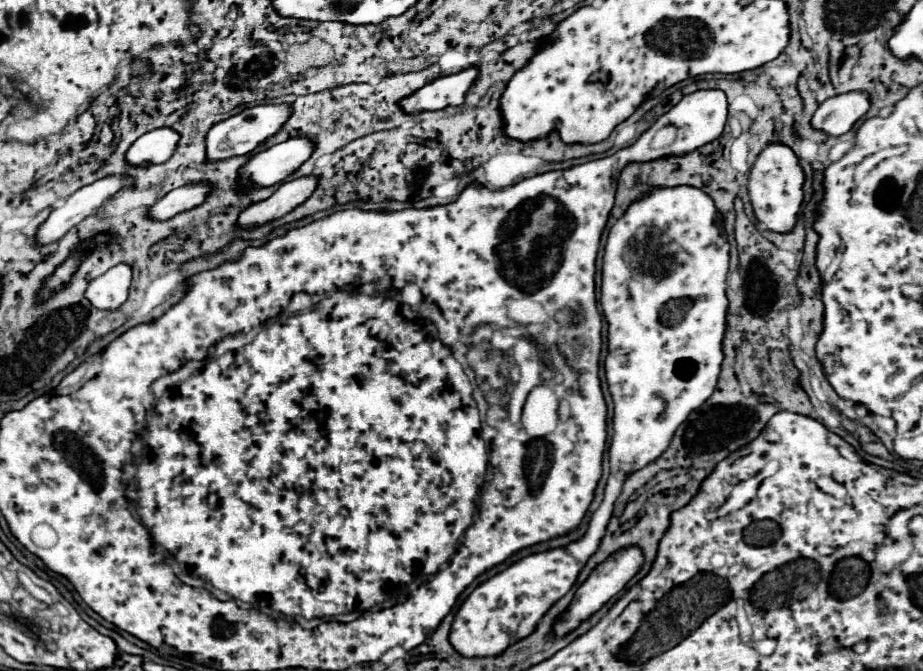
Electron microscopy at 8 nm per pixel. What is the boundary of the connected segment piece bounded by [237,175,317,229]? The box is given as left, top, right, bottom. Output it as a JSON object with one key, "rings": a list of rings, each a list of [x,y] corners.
{"rings":[[[313,175],[281,183],[279,189],[269,199],[253,203],[247,209],[243,209],[237,217],[237,227],[239,229],[261,227],[287,215],[297,205],[301,205],[315,191],[315,187],[317,187],[317,179]]]}

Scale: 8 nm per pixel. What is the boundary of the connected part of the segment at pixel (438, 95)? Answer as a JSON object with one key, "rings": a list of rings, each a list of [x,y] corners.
{"rings":[[[465,69],[455,75],[439,77],[415,93],[403,97],[397,105],[405,115],[419,115],[423,111],[435,111],[449,105],[461,105],[465,93],[473,85],[477,77],[477,69]]]}

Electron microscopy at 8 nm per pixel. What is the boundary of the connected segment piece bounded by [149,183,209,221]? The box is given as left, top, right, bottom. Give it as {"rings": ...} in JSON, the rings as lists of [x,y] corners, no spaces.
{"rings":[[[205,183],[173,189],[149,207],[149,219],[151,221],[167,221],[167,219],[175,217],[177,213],[189,211],[189,209],[201,205],[205,201],[207,193],[209,193],[209,187]]]}

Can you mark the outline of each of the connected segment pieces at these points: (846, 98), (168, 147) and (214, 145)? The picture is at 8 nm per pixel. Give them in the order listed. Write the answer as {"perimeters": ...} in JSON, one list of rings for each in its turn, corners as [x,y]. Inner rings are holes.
{"perimeters":[[[[851,91],[831,97],[819,105],[811,119],[811,127],[827,135],[845,135],[857,119],[861,119],[869,109],[869,97],[863,91]]],[[[155,129],[145,135],[141,135],[127,151],[125,161],[129,165],[157,165],[165,163],[175,147],[177,147],[179,135],[173,129]]],[[[257,105],[243,109],[241,113],[213,125],[205,137],[207,161],[223,161],[235,155],[249,155],[269,135],[275,135],[281,129],[281,125],[289,119],[289,115],[291,115],[289,105]]]]}

